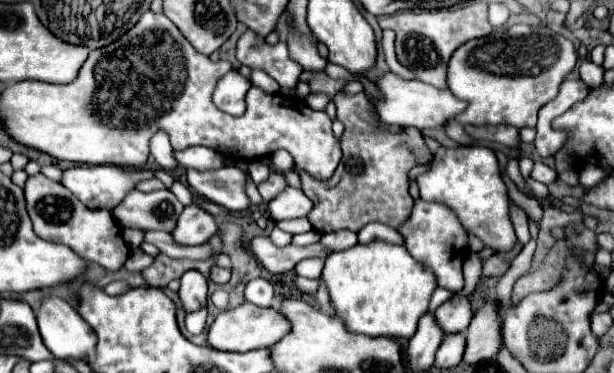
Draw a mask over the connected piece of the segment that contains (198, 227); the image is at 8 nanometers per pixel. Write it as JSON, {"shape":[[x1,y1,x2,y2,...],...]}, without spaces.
{"shape":[[192,203,180,213,176,221,176,229,172,231,172,237,180,245,202,245,214,233,216,233,214,217]]}

